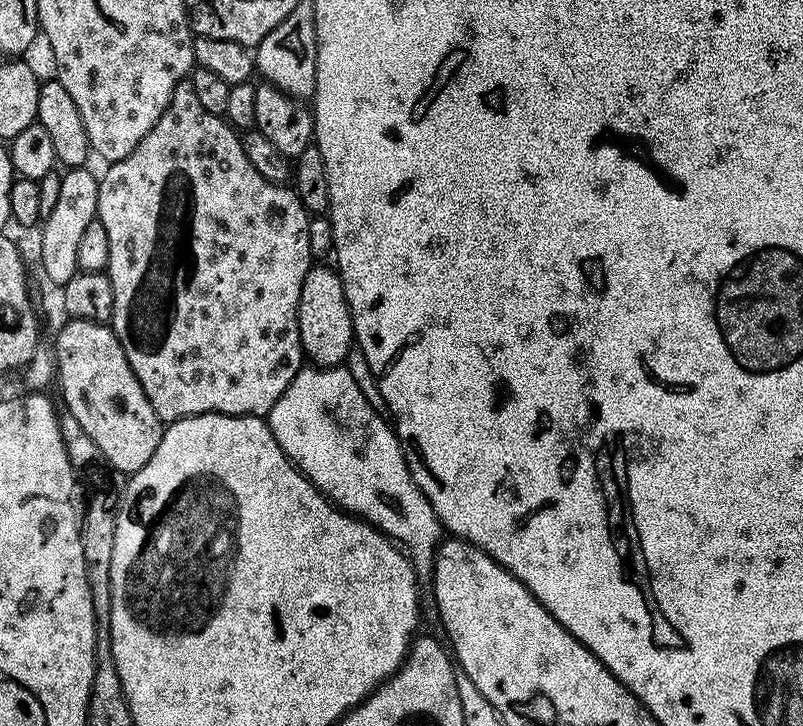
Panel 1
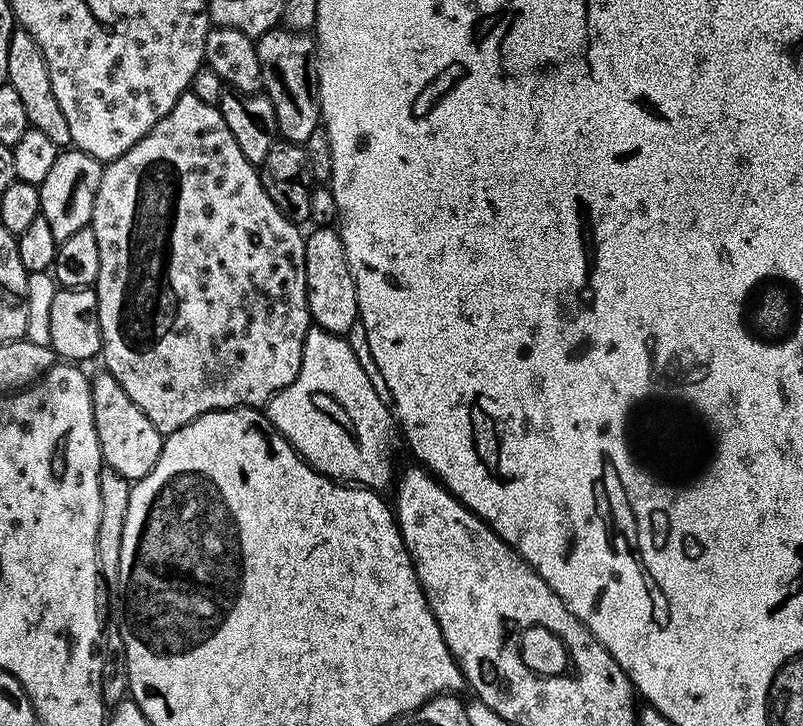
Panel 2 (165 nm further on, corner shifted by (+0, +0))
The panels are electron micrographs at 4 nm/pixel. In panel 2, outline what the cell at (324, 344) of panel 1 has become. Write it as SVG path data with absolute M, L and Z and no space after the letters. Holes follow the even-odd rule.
M313 227L307 233L304 242L304 265L306 266L306 290L308 291L308 313L312 315L312 324L321 328L323 332L330 332L334 336L344 336L350 326L359 317L358 298L356 297L356 283L352 277L350 266L346 262L346 250L342 246L342 238L335 227Z

